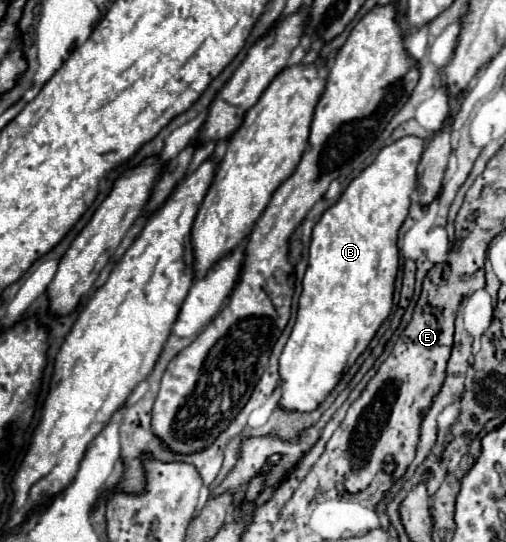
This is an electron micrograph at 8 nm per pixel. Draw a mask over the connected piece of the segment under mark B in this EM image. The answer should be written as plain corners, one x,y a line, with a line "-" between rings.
412,135
386,145
314,225
296,323
280,357
282,407
316,409
388,317
398,273
398,231
408,217
422,151
424,141

